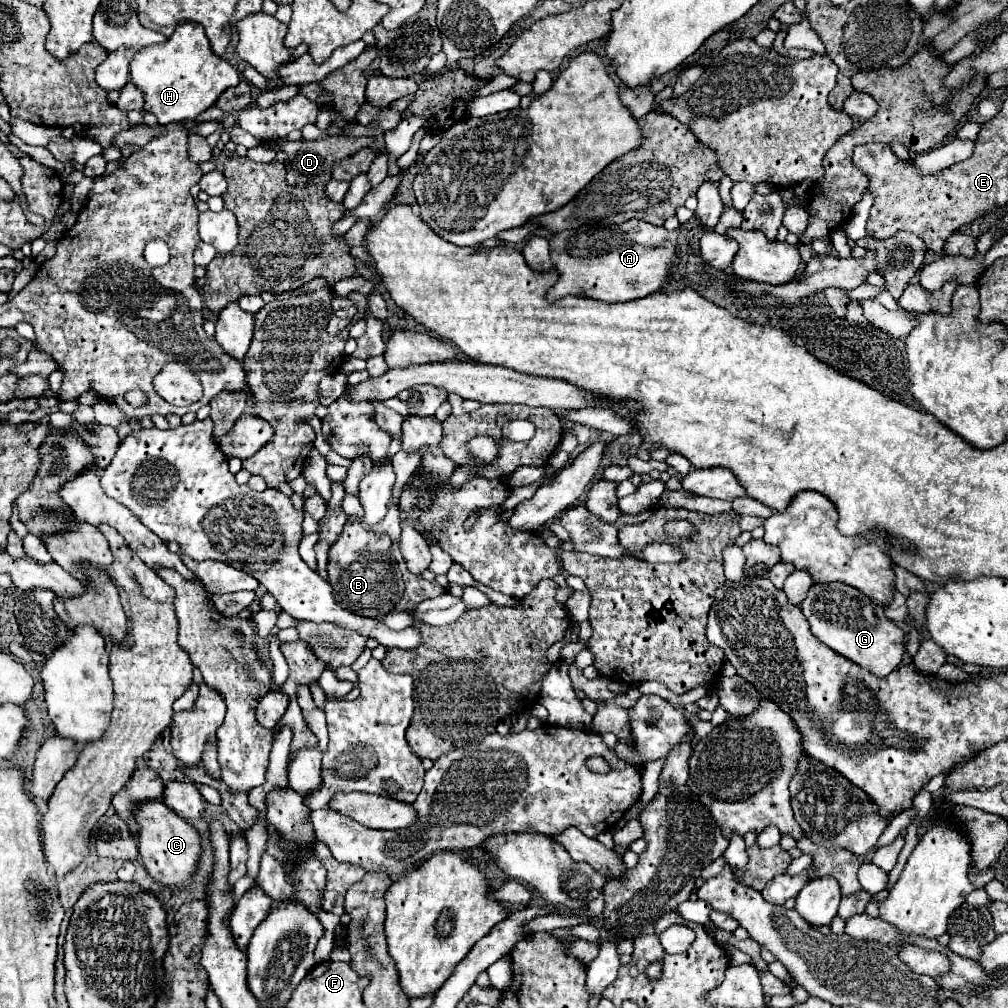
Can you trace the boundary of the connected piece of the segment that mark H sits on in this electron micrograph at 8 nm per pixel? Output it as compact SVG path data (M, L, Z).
M194 22L178 24L164 44L138 50L130 62L130 78L144 96L144 112L152 112L162 126L196 120L204 110L214 106L226 88L240 82L236 68L212 52L204 28Z

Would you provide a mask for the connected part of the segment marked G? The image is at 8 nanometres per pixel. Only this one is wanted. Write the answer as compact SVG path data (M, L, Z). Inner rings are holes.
M818 582L810 588L800 608L812 628L812 634L822 644L858 666L868 668L874 676L888 676L902 662L904 630L886 618L884 606L878 606L860 590L844 582Z

